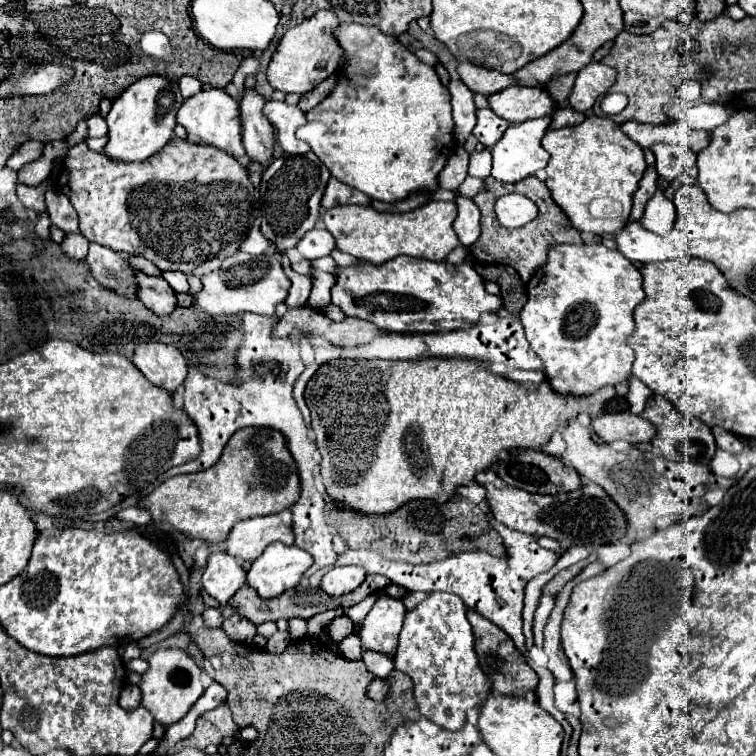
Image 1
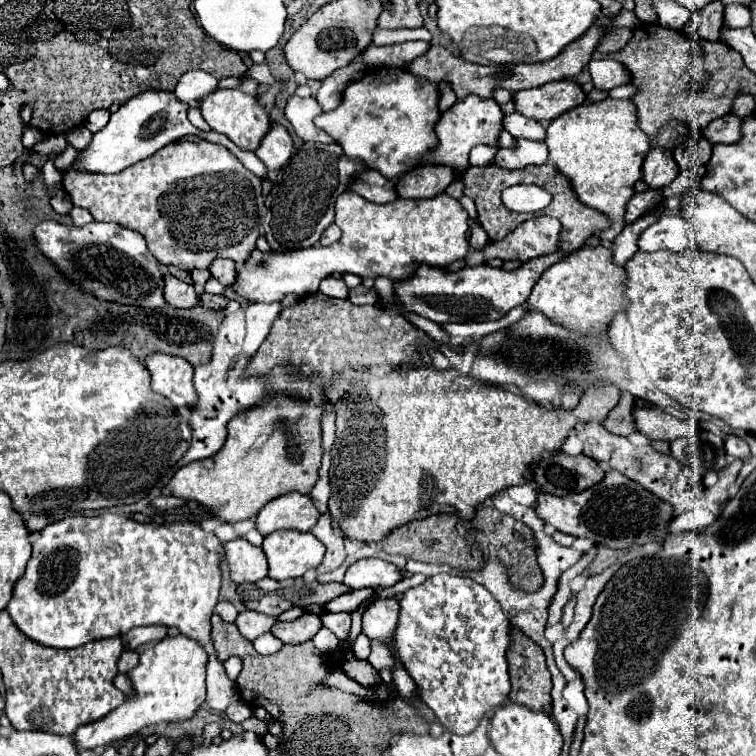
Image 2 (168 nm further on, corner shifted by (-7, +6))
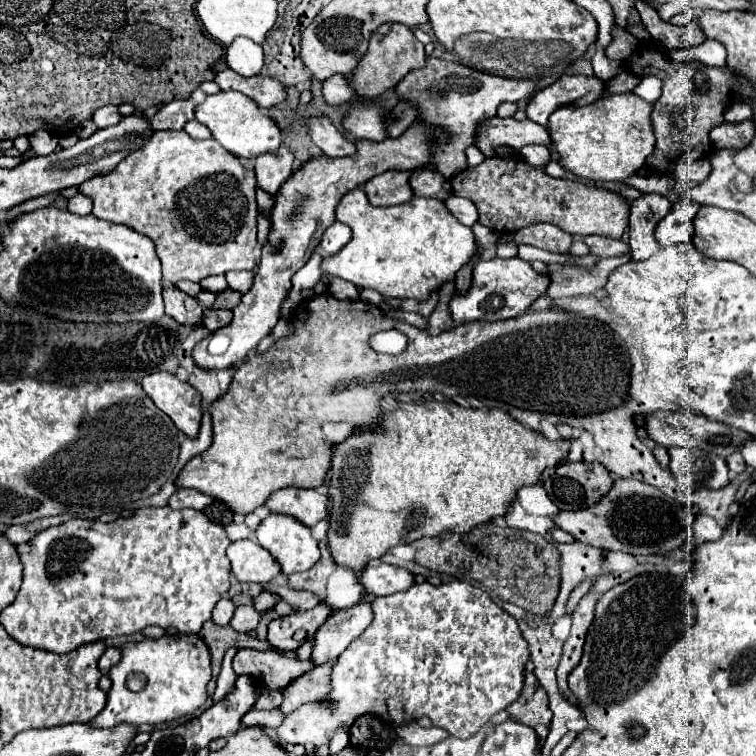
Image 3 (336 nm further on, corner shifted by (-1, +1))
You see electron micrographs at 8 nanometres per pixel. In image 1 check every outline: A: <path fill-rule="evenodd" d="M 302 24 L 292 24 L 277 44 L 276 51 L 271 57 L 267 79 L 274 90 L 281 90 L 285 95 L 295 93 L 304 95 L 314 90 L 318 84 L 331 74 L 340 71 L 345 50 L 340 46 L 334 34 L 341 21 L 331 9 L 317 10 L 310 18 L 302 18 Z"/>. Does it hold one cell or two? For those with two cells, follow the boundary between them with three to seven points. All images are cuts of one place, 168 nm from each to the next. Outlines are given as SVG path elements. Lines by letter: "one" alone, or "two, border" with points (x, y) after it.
A: one

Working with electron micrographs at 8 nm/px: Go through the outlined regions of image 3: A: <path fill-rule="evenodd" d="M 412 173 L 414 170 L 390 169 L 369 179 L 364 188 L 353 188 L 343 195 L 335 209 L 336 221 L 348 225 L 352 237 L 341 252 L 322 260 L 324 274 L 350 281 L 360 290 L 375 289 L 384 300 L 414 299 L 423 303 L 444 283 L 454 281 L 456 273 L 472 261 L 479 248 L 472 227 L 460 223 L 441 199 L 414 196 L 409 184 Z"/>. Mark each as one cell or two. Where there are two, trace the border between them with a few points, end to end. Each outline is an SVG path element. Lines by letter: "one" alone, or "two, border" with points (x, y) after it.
A: two, border (364, 188), (366, 198), (374, 205), (399, 204), (413, 196)

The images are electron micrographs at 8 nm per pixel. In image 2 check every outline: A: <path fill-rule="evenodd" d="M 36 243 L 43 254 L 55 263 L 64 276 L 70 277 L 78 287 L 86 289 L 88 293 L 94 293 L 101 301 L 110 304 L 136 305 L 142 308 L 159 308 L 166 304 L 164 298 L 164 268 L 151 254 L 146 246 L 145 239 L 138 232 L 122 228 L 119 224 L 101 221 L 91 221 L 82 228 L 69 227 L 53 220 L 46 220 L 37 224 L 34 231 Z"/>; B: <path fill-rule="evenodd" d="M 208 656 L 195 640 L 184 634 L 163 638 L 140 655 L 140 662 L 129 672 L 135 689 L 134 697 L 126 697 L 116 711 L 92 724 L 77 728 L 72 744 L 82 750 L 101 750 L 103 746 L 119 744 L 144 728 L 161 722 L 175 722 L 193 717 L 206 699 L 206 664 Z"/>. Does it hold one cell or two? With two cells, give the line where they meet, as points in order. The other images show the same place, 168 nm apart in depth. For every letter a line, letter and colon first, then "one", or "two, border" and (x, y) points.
A: one
B: one

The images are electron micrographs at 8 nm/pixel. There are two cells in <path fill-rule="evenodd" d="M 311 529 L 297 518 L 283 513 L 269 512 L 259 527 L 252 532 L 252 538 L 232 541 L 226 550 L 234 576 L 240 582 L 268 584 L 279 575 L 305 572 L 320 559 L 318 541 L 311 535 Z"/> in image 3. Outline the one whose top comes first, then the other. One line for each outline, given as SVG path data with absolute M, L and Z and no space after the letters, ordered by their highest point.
M269 512L267 517L261 521L259 527L255 529L255 532L252 532L252 538L256 540L258 545L265 547L269 550L269 553L273 554L273 558L281 566L282 574L288 576L292 573L305 572L319 561L318 541L311 535L311 531L307 525L303 525L291 515Z
M254 538L232 541L226 550L234 576L240 582L268 584L282 575L279 562Z

